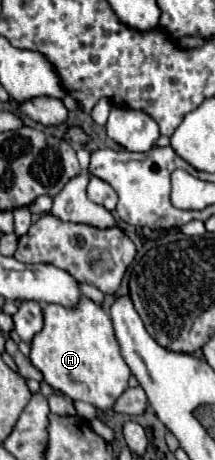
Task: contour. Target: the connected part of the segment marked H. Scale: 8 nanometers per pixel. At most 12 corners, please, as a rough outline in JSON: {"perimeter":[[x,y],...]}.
{"perimeter":[[46,304],[30,362],[106,414],[128,388],[112,320]]}

